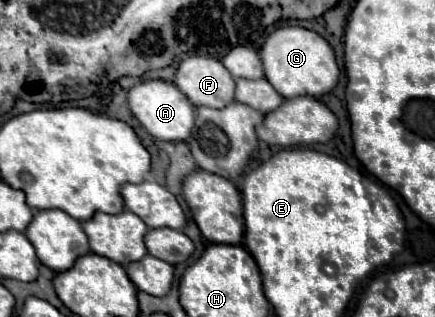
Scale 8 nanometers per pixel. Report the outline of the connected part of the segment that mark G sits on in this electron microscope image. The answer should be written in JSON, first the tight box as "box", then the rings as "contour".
{"box":[260,26,340,100],"contour":[[[286,26],[272,32],[260,50],[260,60],[266,80],[270,80],[270,84],[278,88],[278,94],[286,100],[294,96],[322,98],[324,94],[332,92],[340,76],[330,44],[316,32],[298,26]]]}

